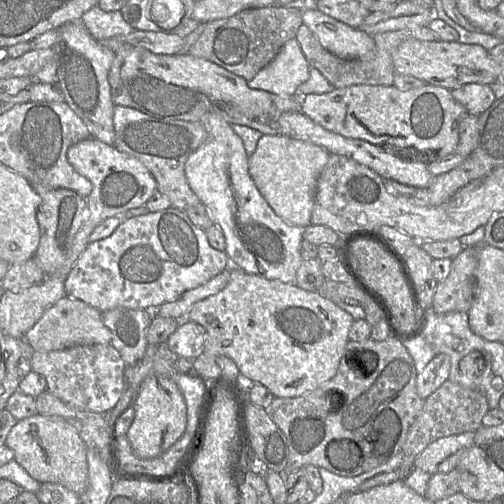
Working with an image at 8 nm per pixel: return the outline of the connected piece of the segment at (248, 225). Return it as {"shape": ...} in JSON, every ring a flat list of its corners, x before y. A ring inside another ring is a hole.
{"shape":[[206,113,200,123,207,132,207,140,188,157,184,169,185,176,192,191,208,209,214,224,222,230,230,265,269,280,294,283,296,272,302,262,300,245,306,227,293,226,283,221,263,198,249,174,249,157,243,142,226,120,217,113]]}

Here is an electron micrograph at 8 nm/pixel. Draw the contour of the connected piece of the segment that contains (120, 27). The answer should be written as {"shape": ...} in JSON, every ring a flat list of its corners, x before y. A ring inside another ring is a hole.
{"shape":[[98,5,86,11,81,22,97,41,128,35,135,30,124,20,120,11,105,12]]}

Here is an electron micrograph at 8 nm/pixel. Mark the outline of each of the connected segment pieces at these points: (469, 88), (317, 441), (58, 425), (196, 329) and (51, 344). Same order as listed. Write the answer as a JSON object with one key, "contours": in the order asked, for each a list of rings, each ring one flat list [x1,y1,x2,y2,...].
{"contours":[[[468,83,451,90,453,98,462,104,468,115,479,116,496,100,488,84]],[[389,336,383,341,376,341,370,337,364,341,348,341,344,350,344,354,340,360,337,373,332,379,323,383,315,390,306,392,298,397,275,397,271,404,265,409,272,421,283,432,287,441,288,459,284,470,280,472,280,474,282,474,283,476,287,476,290,473,296,471,297,469,305,467,306,465,314,465,317,468,325,468,326,470,339,476,353,477,358,476,364,472,370,471,375,467,389,461,402,450,409,429,414,423,415,419,417,418,425,403,425,400,422,399,417,393,417,376,418,372,416,370,413,358,409,354,404,344,398,339]],[[34,416,19,420,11,429,6,445,14,451,14,459,40,483,52,482,82,495,88,484,88,447,77,430,58,416]],[[180,320,176,331,168,338,169,349,181,358,195,359,203,353,205,328,189,320]],[[65,296,50,307,26,334,35,351,57,351,75,345,110,344,112,333,104,324,102,313,86,302]]]}

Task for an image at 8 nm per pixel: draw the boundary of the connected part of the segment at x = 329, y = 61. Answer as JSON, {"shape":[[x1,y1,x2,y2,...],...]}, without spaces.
{"shape":[[303,23,296,34,296,39,309,66,316,68,334,88,344,88,351,85,383,85,393,84,394,67,392,56,396,48,405,40,415,38,423,41,440,41,439,36,429,26,410,26,396,31,381,32,373,36,375,50,367,60,342,59,327,51,319,43,316,36]]}

